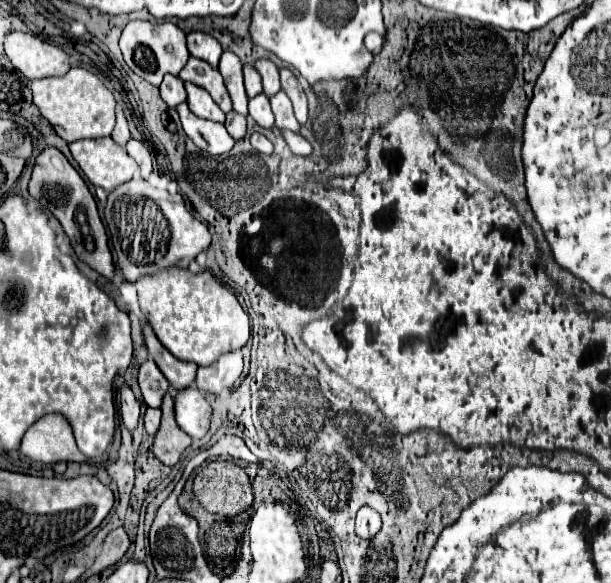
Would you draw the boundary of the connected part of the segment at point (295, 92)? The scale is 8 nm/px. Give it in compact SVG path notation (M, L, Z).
M280 69L280 77L282 77L282 89L286 91L286 95L290 97L292 105L294 105L296 119L300 123L306 123L306 119L308 119L308 105L306 105L306 95L304 95L302 85L298 83L296 75L290 69Z

